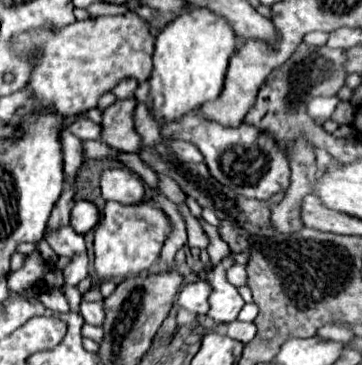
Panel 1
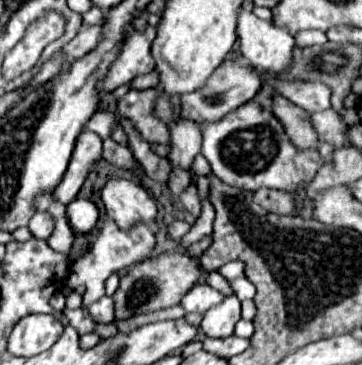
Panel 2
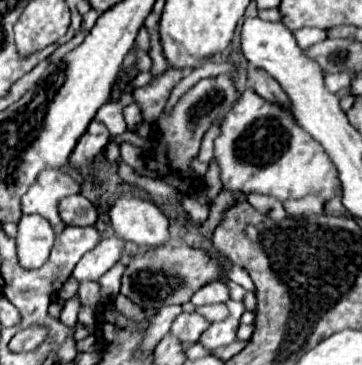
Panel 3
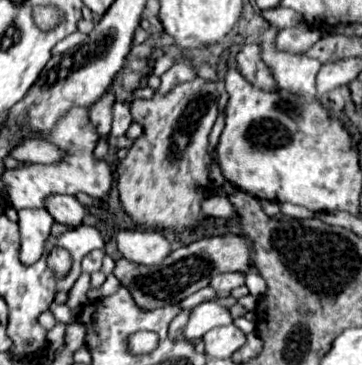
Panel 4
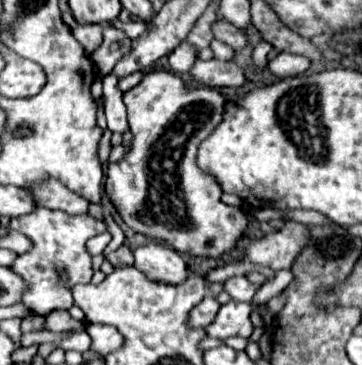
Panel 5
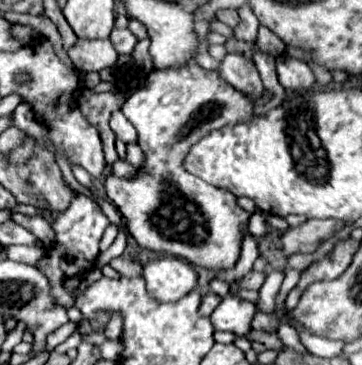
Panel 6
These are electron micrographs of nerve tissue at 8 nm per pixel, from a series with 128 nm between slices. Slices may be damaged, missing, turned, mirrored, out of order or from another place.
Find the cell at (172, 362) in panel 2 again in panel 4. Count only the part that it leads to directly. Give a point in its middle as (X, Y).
(177, 326)

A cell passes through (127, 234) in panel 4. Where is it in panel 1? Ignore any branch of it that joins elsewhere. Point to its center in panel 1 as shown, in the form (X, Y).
(120, 185)

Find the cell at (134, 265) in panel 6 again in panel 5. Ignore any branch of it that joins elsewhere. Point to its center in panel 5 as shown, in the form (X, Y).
(123, 258)

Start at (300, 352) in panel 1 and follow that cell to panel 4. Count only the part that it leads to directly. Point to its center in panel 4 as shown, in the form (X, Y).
(360, 349)

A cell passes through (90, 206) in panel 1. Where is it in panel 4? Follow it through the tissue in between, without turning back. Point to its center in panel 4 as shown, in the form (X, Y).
(65, 209)

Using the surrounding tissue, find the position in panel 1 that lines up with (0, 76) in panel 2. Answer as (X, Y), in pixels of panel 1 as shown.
(0, 77)

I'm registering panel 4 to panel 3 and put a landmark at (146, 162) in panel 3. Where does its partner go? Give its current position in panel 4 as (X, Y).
(147, 166)

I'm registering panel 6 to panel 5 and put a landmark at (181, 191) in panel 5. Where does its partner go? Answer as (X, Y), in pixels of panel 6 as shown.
(185, 192)

